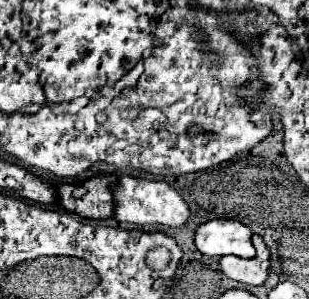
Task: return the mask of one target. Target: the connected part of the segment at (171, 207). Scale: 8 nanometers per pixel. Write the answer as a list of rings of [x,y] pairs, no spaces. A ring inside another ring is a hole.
[[[120,175],[114,201],[116,201],[116,213],[114,213],[116,221],[128,221],[128,223],[136,223],[142,227],[162,225],[168,229],[178,229],[178,227],[184,227],[190,217],[188,203],[166,181],[152,181],[152,179]]]

